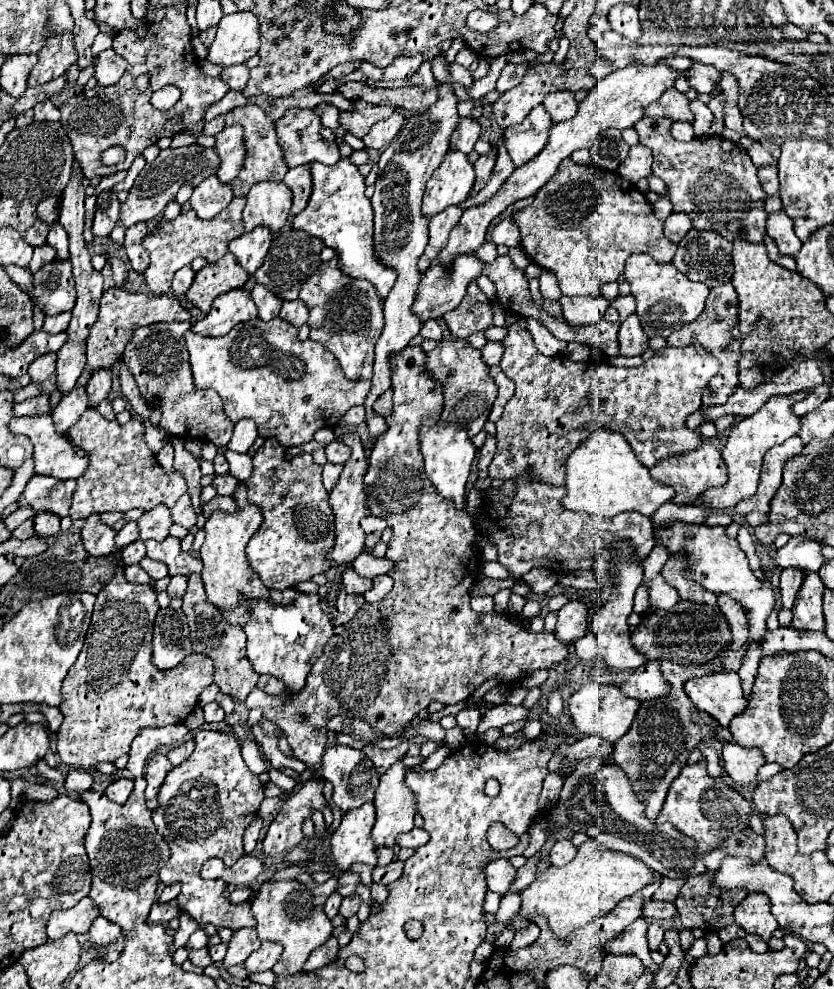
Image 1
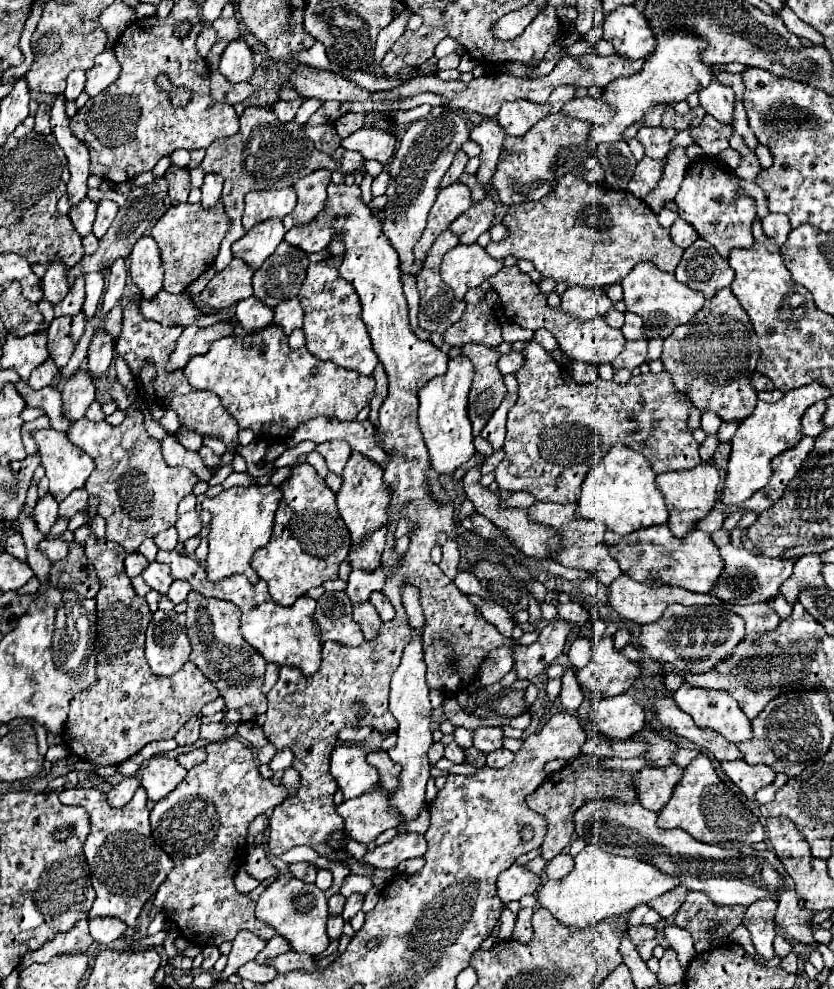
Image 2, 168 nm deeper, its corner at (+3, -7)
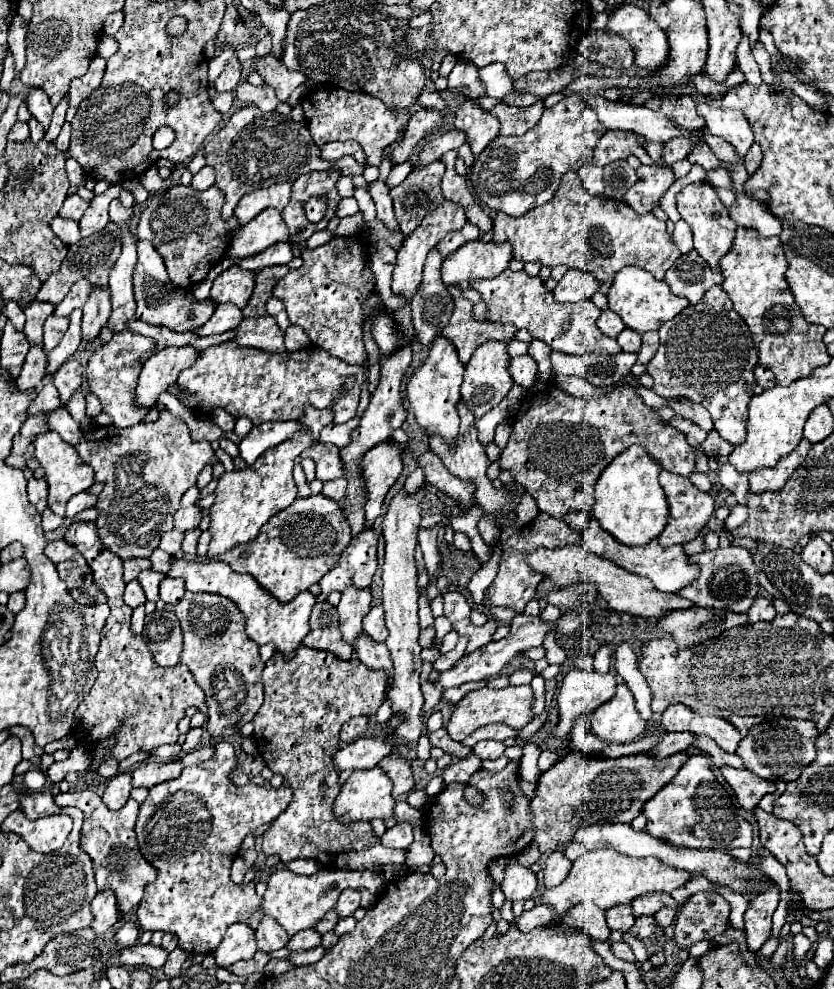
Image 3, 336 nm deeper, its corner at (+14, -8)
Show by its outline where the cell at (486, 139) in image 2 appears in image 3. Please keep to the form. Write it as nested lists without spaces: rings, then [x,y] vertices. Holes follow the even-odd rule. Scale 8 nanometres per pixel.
[[[467,101],[459,107],[457,117],[455,117],[455,129],[463,131],[467,135],[467,143],[471,145],[475,159],[493,141],[493,137],[499,135],[497,119],[491,113],[481,111],[481,107],[473,105],[471,101]]]

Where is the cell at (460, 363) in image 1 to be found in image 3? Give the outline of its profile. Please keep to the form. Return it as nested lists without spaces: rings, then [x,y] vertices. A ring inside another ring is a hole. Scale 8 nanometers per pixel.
[[[485,341],[483,345],[479,345],[473,353],[473,357],[467,363],[467,387],[461,387],[461,401],[467,405],[467,409],[479,419],[481,415],[485,415],[487,411],[491,411],[501,397],[505,397],[505,393],[509,391],[509,385],[513,385],[513,379],[507,373],[507,343],[499,343],[499,341]]]

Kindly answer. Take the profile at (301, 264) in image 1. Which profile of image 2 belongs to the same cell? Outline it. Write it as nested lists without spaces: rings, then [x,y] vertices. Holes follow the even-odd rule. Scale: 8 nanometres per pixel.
[[[282,242],[256,270],[252,278],[254,296],[268,308],[274,308],[280,300],[294,298],[306,278],[306,266],[308,256],[300,248]]]

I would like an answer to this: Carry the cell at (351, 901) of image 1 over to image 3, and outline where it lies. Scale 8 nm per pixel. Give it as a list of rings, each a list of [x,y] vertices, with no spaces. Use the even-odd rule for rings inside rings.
[[[345,889],[341,891],[339,899],[337,899],[337,905],[335,905],[335,911],[339,917],[349,917],[355,913],[355,909],[359,907],[359,891],[357,889]]]

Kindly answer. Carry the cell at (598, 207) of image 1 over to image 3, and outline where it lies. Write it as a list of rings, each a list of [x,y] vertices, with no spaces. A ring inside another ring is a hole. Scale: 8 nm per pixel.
[[[575,171],[561,177],[559,189],[545,205],[521,217],[497,213],[493,223],[493,243],[509,243],[513,247],[513,259],[523,263],[537,261],[541,267],[565,265],[567,269],[591,273],[601,283],[613,279],[619,269],[629,265],[637,265],[655,279],[663,279],[665,271],[681,255],[669,241],[665,221],[659,221],[651,213],[639,215],[621,201],[589,195]]]

